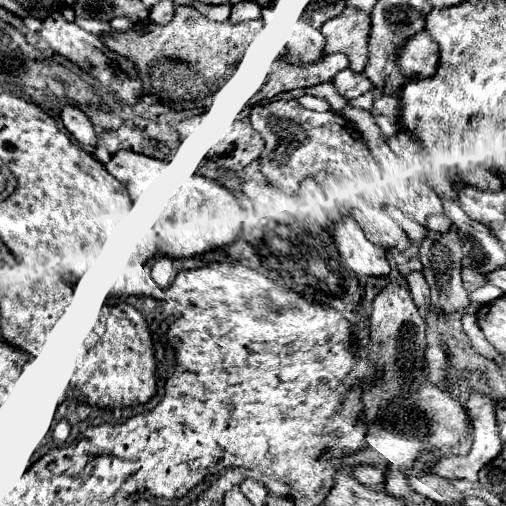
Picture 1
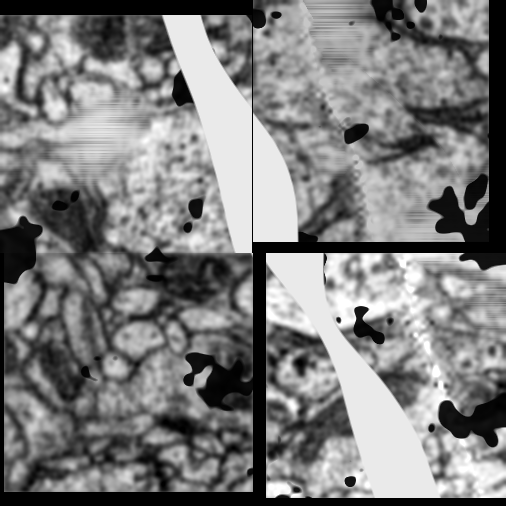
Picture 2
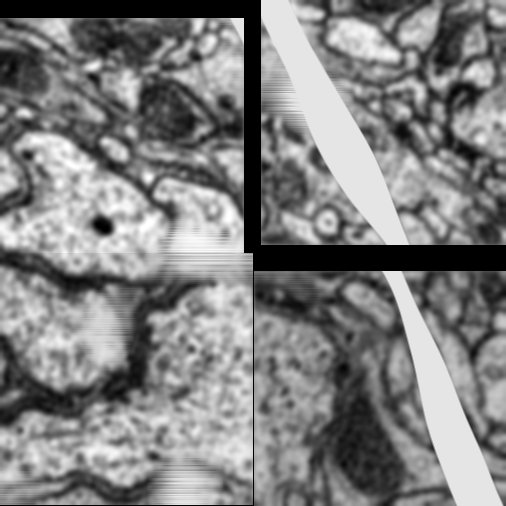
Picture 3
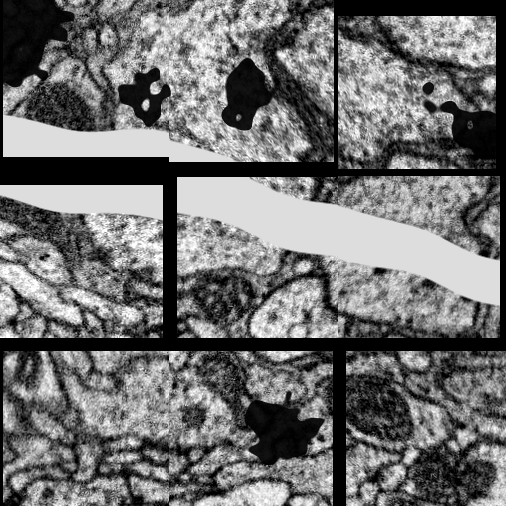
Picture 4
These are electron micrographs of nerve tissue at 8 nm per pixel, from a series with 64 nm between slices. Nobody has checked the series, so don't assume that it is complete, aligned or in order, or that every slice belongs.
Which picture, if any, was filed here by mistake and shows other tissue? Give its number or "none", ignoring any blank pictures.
none

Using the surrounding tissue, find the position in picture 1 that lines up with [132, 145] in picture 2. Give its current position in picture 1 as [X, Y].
[307, 463]

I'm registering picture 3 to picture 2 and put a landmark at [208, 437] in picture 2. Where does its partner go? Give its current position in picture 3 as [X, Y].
[390, 112]

